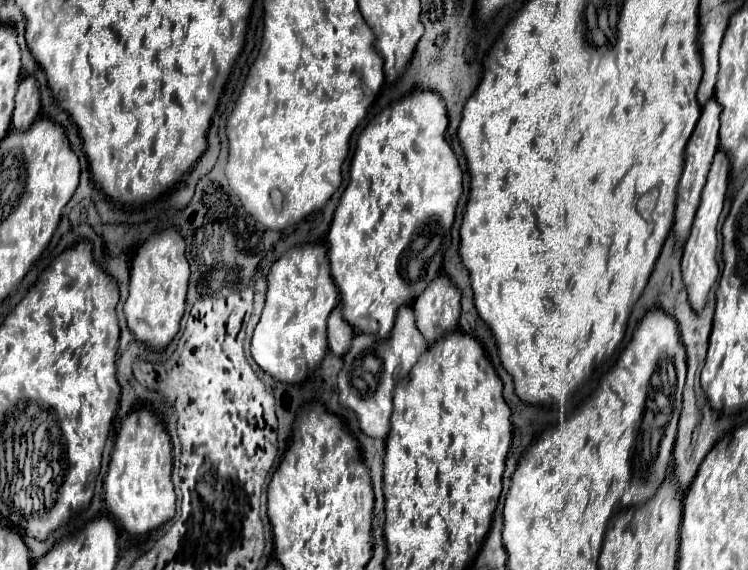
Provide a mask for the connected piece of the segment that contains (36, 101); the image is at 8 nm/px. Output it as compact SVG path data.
M32 76L22 78L16 94L16 108L12 116L12 126L16 130L26 130L40 114L40 90Z

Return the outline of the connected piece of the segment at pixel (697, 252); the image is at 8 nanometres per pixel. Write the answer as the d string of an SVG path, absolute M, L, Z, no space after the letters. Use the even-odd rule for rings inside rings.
M718 150L712 166L710 166L710 174L706 180L706 186L702 190L702 198L700 198L700 206L692 224L692 232L684 244L684 256L682 256L682 278L684 278L684 286L688 292L688 300L690 306L700 312L706 304L706 296L712 288L712 284L718 278L718 264L716 264L716 246L718 246L718 238L716 238L716 224L718 224L718 216L722 212L722 202L724 202L724 194L728 188L728 176L730 176L730 160L726 156L726 152Z

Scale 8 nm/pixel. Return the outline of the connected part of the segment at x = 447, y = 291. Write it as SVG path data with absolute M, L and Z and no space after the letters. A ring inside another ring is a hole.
M438 274L414 302L414 312L418 330L432 344L442 334L458 330L460 290L446 274Z

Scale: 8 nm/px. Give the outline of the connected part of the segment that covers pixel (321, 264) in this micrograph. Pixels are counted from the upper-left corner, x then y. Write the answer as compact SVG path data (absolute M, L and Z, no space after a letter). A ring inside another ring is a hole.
M318 242L290 248L268 274L266 304L250 346L254 362L280 382L304 382L326 354L326 318L336 304L338 290L330 276L326 246Z

